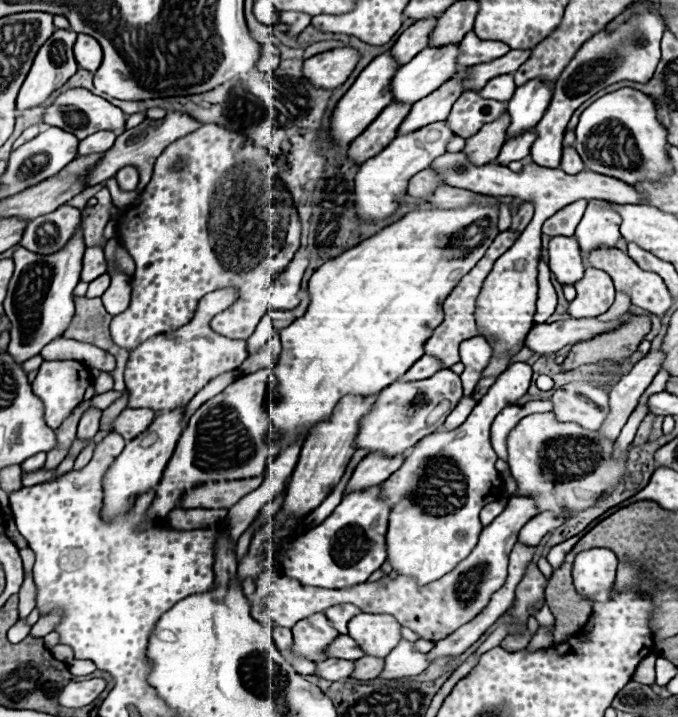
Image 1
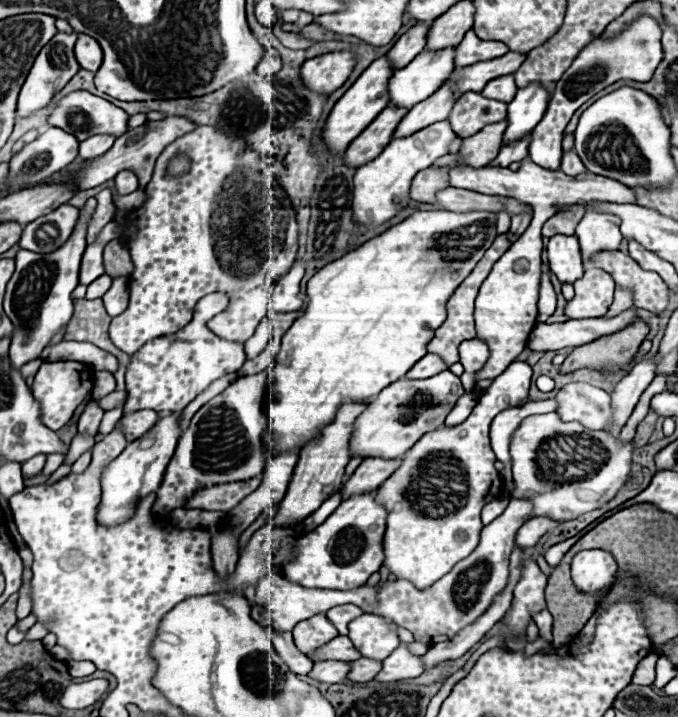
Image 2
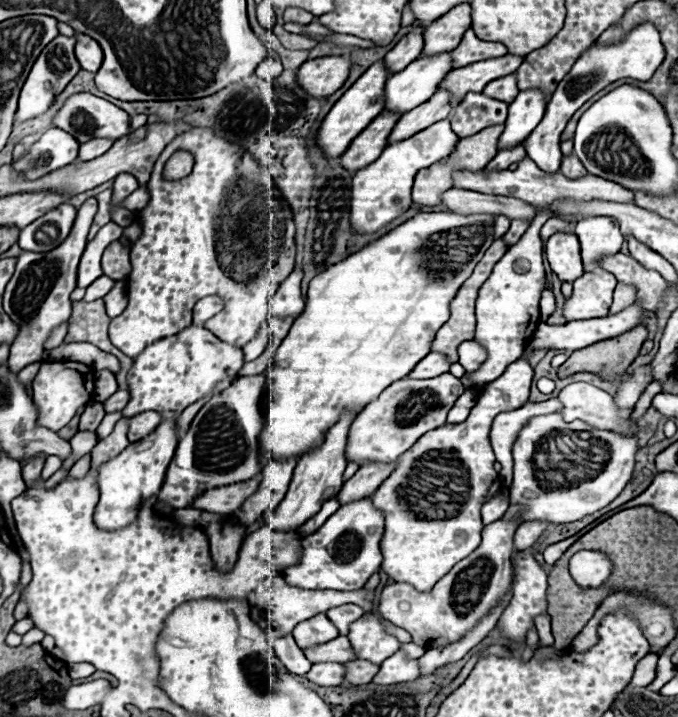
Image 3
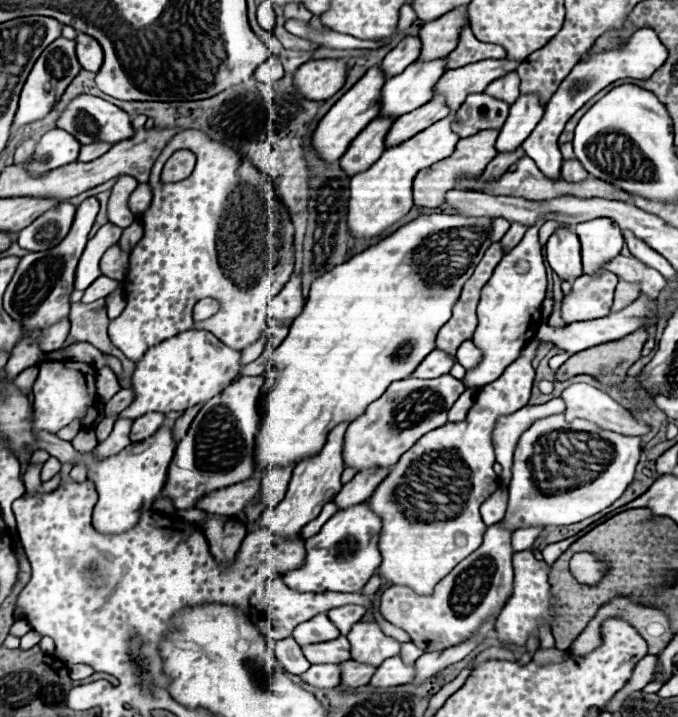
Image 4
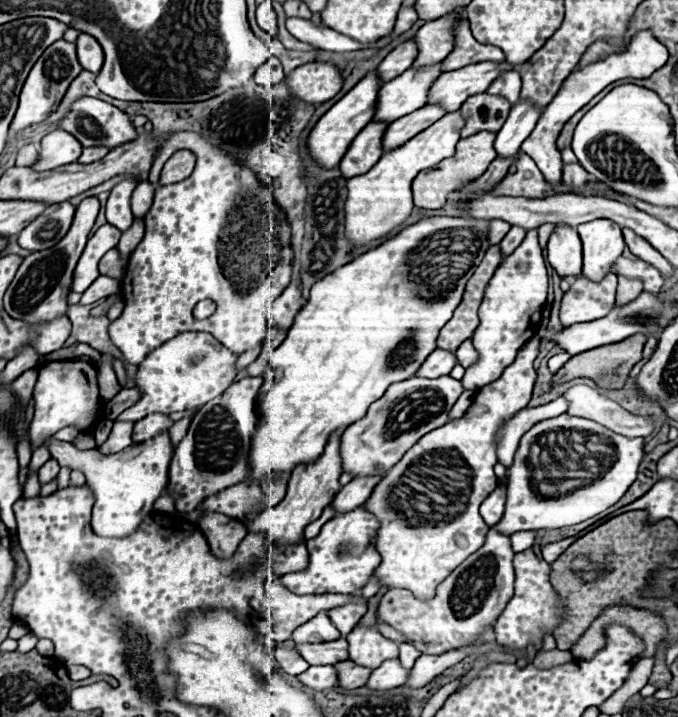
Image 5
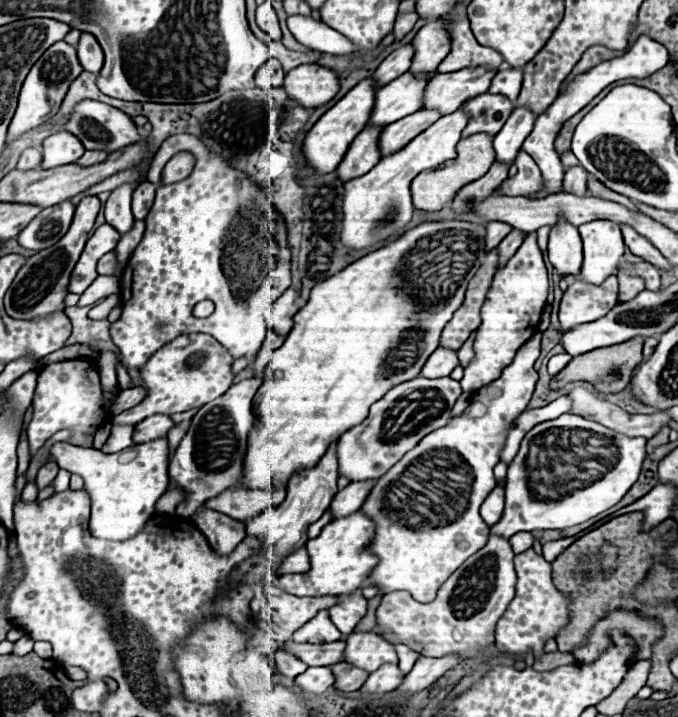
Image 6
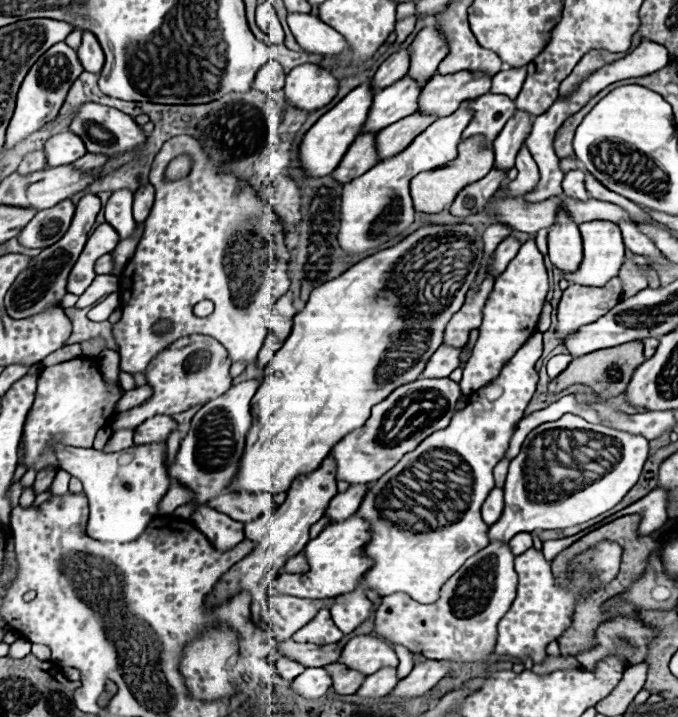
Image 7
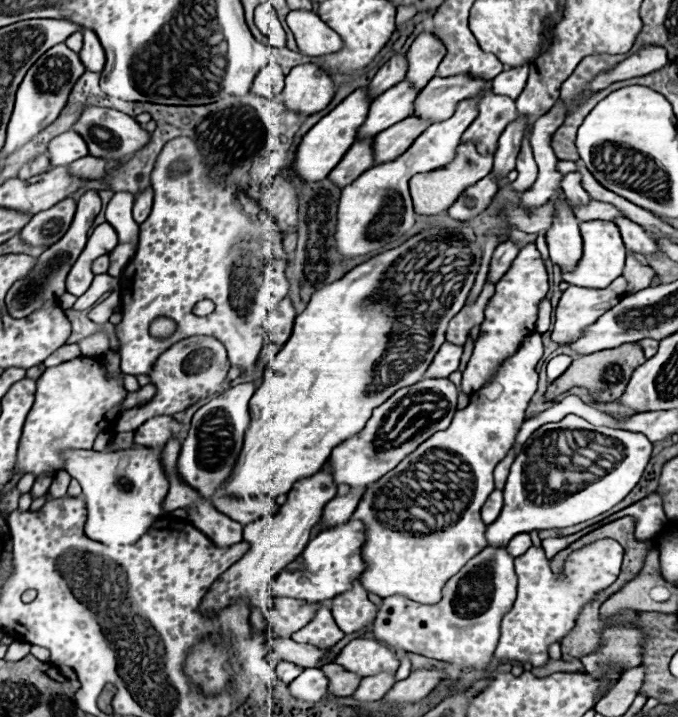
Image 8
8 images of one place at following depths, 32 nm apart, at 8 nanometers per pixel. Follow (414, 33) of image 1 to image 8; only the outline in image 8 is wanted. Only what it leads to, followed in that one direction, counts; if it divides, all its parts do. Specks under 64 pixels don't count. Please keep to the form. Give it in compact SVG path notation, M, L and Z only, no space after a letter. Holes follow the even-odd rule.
M400 52L396 56L392 56L372 78L370 86L368 86L368 94L370 98L376 98L378 94L382 94L384 90L392 88L394 84L402 82L406 76L406 54Z

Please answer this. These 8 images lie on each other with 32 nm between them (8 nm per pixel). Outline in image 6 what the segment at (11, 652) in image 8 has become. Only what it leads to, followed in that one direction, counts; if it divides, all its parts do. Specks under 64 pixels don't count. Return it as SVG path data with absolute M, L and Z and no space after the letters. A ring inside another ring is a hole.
M22 636L20 640L16 640L16 646L14 646L12 654L16 654L16 656L24 656L24 654L32 652L32 648L34 648L34 640L32 640L30 636Z

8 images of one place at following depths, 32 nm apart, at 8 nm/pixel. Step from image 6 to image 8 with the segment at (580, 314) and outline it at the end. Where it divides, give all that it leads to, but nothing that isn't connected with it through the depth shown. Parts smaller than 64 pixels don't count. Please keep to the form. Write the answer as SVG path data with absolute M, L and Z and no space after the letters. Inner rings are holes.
M616 278L610 286L602 290L590 290L582 286L568 286L558 302L556 326L552 330L552 340L566 346L576 340L582 330L594 324L602 314L614 308L626 294L626 280Z

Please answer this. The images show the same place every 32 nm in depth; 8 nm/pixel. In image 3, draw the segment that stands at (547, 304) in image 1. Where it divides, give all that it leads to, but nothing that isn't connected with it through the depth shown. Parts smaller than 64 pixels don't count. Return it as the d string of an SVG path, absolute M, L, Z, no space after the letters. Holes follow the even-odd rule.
M546 280L545 288L542 292L542 297L540 300L540 321L546 322L548 317L555 311L556 301L554 294L549 287L548 281Z

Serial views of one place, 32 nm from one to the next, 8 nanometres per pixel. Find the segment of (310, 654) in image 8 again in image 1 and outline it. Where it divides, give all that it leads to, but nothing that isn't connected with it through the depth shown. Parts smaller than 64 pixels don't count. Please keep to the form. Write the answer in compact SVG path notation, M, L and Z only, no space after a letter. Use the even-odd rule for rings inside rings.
M342 634L338 636L328 648L326 648L328 656L330 658L344 658L344 660L358 660L362 658L362 648L356 646L356 642L348 636L348 634Z

